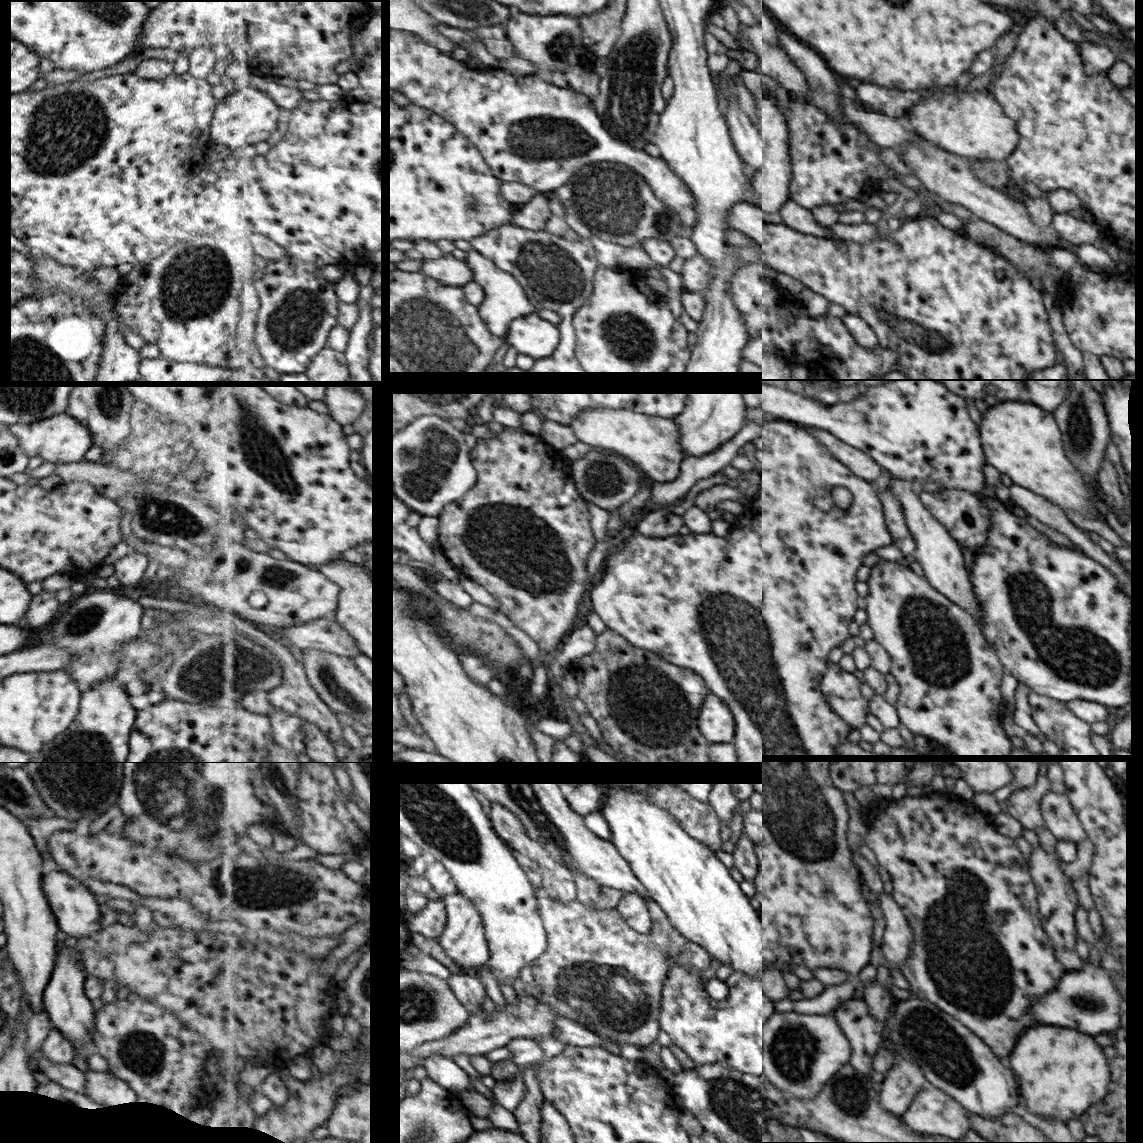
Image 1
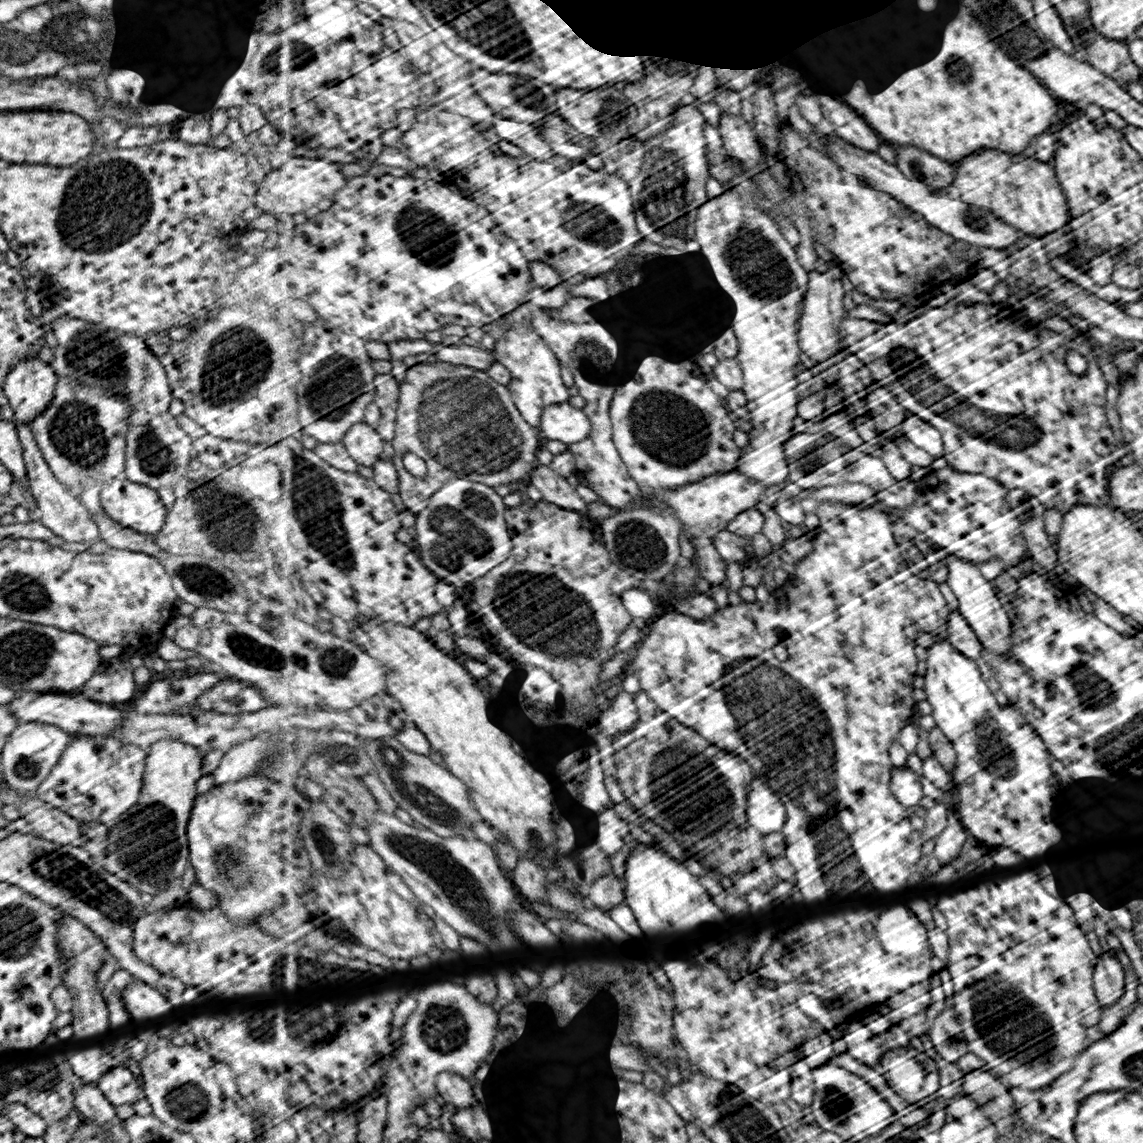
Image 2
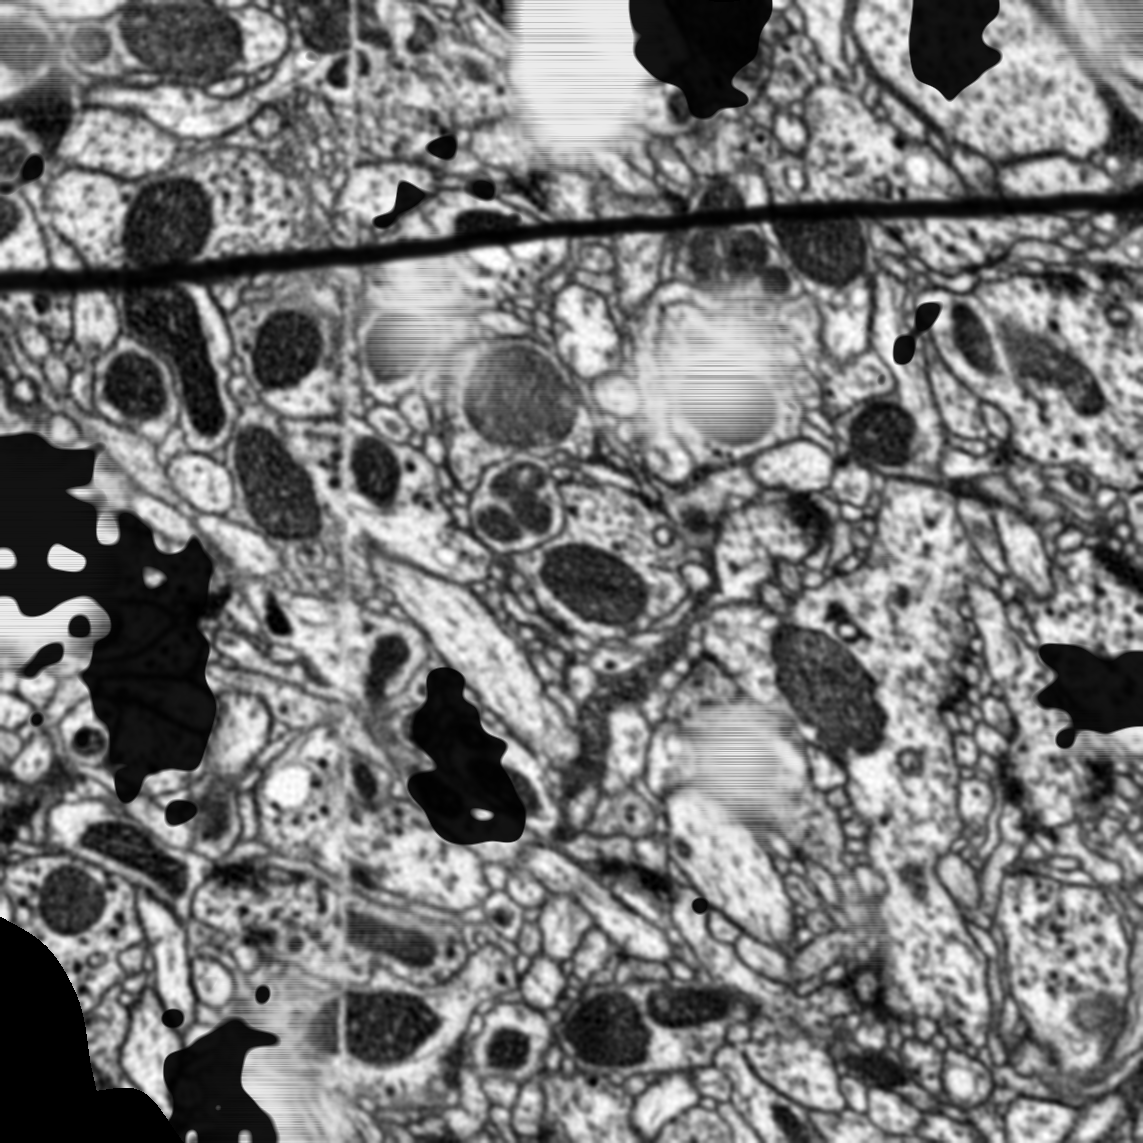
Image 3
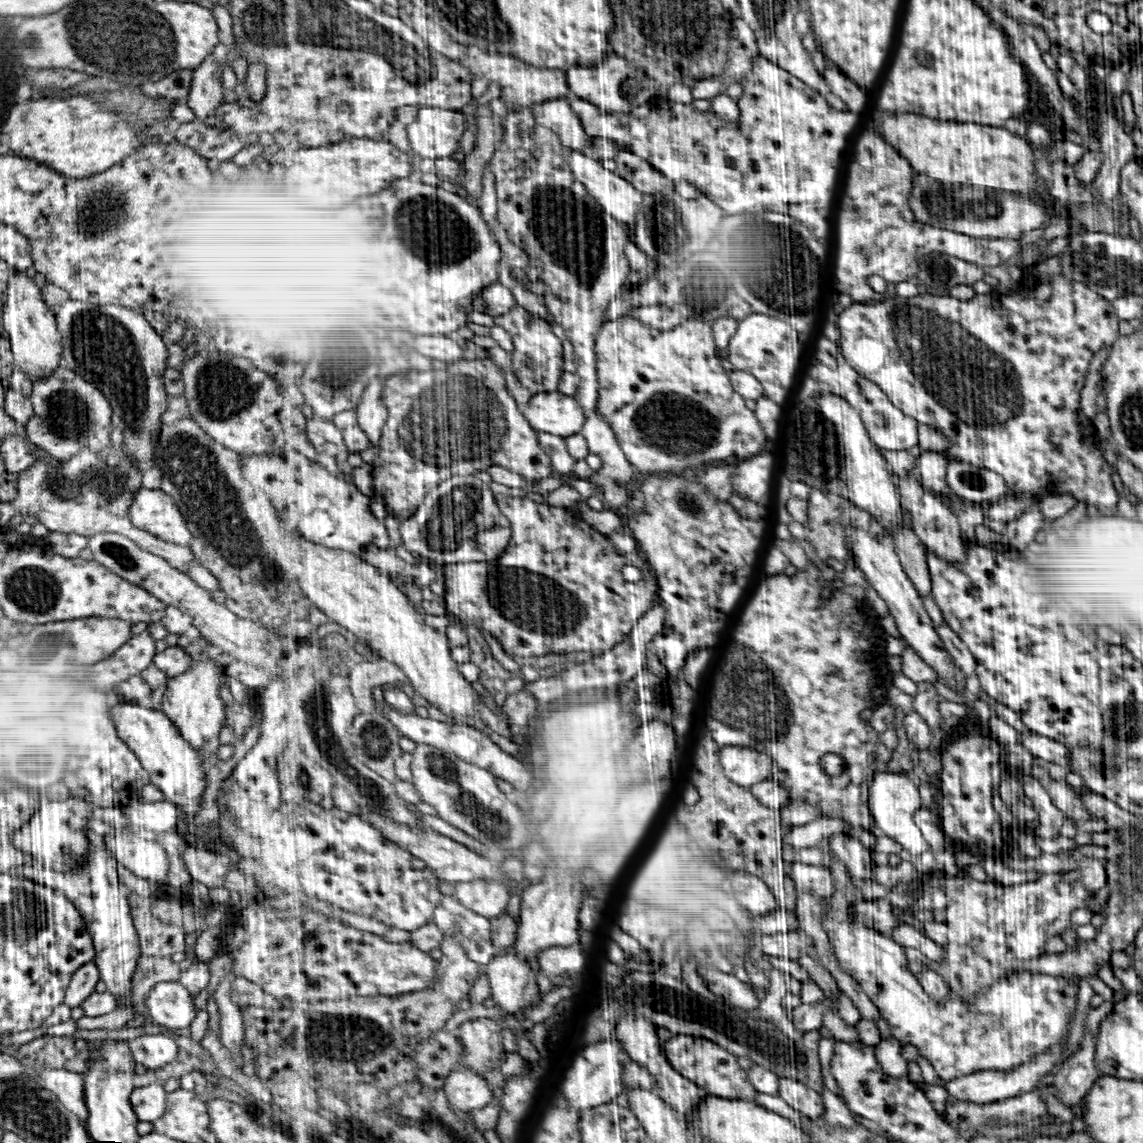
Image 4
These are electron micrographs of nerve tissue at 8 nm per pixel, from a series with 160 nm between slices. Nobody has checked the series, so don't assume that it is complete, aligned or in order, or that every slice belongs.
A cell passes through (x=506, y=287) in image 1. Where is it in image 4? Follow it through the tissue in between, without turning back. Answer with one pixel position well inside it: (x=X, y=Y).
(x=537, y=355)

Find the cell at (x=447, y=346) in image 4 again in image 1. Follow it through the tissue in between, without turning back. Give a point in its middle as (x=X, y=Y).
(x=454, y=272)

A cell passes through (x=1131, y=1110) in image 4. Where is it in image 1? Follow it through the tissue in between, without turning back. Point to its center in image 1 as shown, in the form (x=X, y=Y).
(x=1060, y=1073)

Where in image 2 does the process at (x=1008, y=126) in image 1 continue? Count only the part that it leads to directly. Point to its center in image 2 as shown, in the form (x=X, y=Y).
(x=1022, y=192)

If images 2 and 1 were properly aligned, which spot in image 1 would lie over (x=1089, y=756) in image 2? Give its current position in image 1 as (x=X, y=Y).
(x=1025, y=654)

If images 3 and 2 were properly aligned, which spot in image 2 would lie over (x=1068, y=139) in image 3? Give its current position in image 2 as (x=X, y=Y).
(x=1002, y=122)

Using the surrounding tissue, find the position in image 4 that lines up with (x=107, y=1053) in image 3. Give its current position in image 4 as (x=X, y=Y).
(x=56, y=1068)

